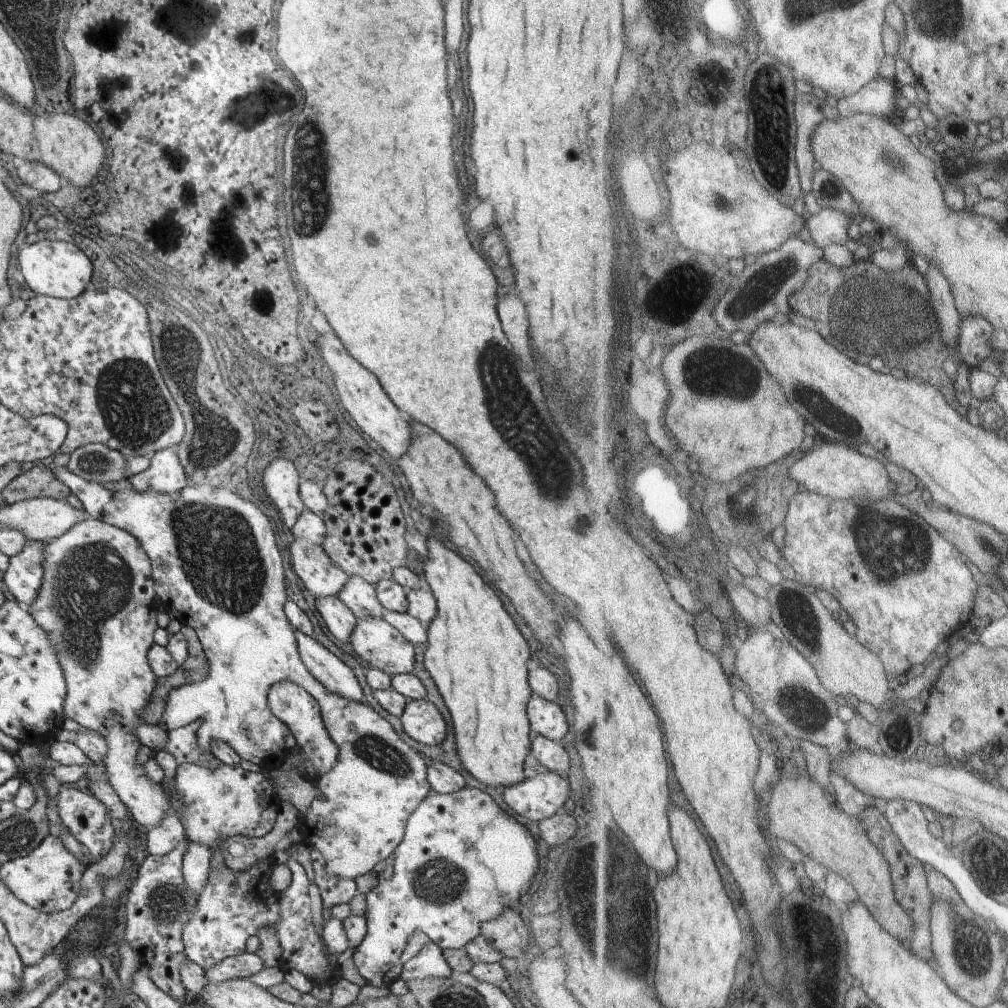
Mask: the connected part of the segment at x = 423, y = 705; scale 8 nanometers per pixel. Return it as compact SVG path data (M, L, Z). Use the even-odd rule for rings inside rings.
M425 699L408 701L400 721L412 740L426 746L443 744L448 732L438 708Z

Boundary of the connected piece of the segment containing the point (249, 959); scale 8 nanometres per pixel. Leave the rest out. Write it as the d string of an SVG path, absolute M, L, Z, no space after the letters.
M244 952L243 954L224 958L221 962L203 970L207 983L218 983L229 979L243 979L261 972L265 963L260 956Z

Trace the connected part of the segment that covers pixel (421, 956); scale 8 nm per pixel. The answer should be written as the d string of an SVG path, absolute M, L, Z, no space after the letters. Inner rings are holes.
M429 941L423 950L403 964L401 978L408 982L413 979L434 979L451 977L452 970L448 967L442 950Z

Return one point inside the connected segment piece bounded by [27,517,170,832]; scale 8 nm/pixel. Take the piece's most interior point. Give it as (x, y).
(98, 605)

